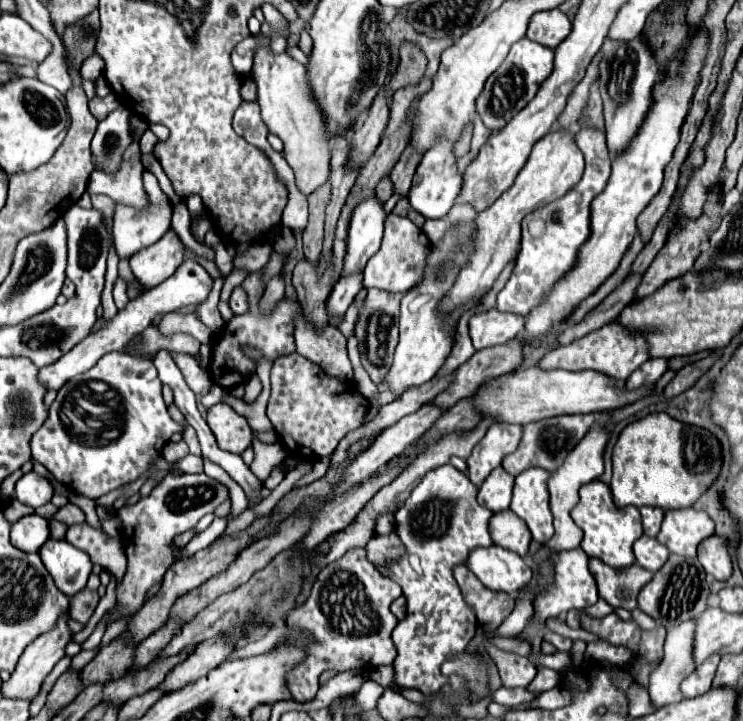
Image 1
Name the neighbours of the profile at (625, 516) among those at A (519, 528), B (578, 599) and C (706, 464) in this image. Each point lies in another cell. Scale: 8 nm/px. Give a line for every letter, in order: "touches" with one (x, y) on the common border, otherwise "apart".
A: apart
B: touches (584, 551)
C: touches (617, 505)

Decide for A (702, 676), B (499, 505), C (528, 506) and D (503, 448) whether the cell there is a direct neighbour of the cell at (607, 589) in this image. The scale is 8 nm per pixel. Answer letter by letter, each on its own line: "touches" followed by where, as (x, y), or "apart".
A: apart
B: apart
C: apart
D: apart

